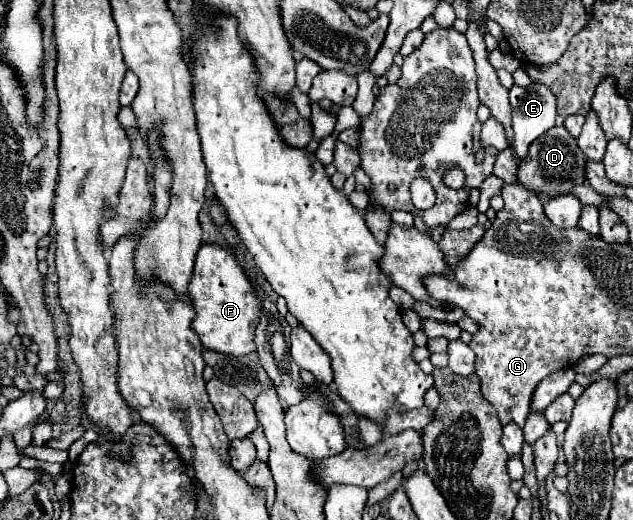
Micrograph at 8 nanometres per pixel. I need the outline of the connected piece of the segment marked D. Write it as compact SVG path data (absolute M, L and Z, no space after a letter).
M552 127L544 135L540 135L528 149L528 155L518 161L518 177L522 185L534 193L544 193L548 197L556 197L568 193L572 183L584 183L584 155L572 135L564 131L564 127Z

